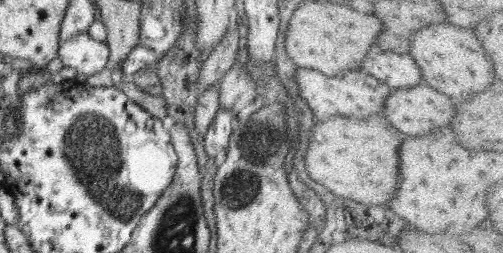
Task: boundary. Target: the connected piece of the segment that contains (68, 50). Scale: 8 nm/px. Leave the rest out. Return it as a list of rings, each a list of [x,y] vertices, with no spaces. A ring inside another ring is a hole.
[[[88,31],[77,33],[58,46],[58,57],[65,66],[65,73],[68,74],[97,74],[109,65],[109,55],[106,41],[91,38]]]

